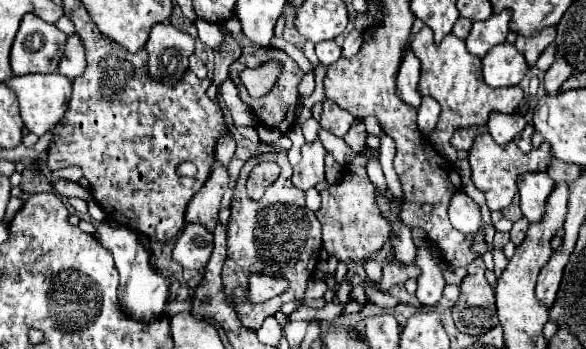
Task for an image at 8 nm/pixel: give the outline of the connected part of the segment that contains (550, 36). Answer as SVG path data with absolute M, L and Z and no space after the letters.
M547 27L543 29L539 35L535 37L517 37L515 41L515 47L519 53L525 55L527 59L527 65L533 67L535 61L539 59L539 55L555 41L555 27Z

